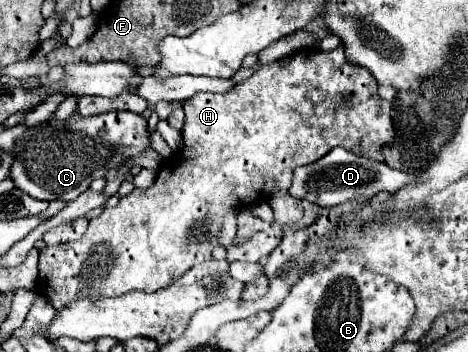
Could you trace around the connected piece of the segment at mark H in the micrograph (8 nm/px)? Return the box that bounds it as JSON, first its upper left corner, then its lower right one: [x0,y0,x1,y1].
[37,45,395,311]

